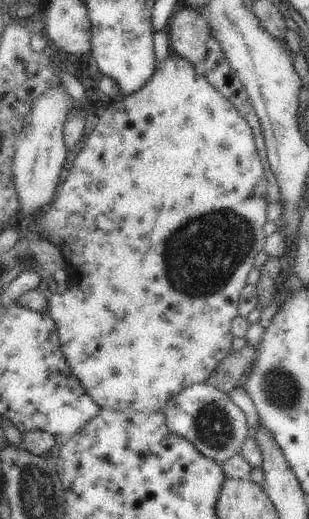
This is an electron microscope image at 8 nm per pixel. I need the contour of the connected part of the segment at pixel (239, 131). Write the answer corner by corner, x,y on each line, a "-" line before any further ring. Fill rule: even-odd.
171,53
170,57
159,64
159,69
155,76
140,90
133,93
130,97
122,97
119,100
114,100
105,112
100,114
97,124
93,125
89,131
86,142
77,151
76,155
72,157
72,165
69,167
69,172
65,176
61,186
57,201
37,220
38,226
36,229
40,231
43,237
50,239
65,253
69,261
68,273
69,284
66,293
56,292
50,299
49,312
52,317
55,317
56,323
59,325
61,340
63,341
63,348
69,364
72,366
74,373
83,381
88,393
92,394
97,402
104,408
110,408
114,411
127,409
135,412
158,413
166,409
170,399
179,396
185,389
188,389
196,384
208,382
214,375
214,372
232,355
234,352
234,341
236,341
236,334
233,332
236,318
240,316
239,307
241,296
244,289
248,285
248,277
254,269
254,263
258,259
258,255
264,251
266,247
267,233
265,228
268,221
268,209
270,209
269,200
269,181
271,174
269,167
264,165
263,157
260,155
258,141
255,136
255,129
249,124
247,118
242,117
239,109
234,105
234,102
226,97
212,82
204,75
203,69
198,69
190,60
178,57

